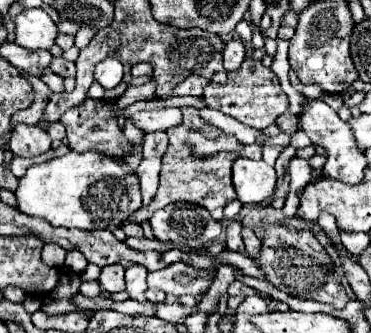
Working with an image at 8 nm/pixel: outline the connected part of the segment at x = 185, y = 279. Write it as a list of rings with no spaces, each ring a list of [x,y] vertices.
[[[173,263],[161,271],[149,273],[147,283],[175,297],[201,297],[211,287],[213,271],[213,267],[197,271],[183,263]]]

